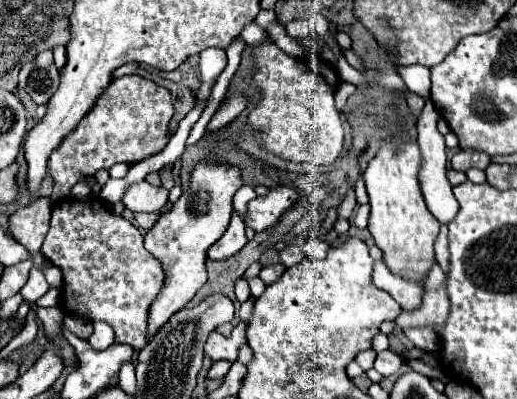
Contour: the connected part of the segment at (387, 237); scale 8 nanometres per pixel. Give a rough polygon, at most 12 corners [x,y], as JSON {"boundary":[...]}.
{"boundary":[[386,143],[364,171],[368,231],[386,267],[426,281],[440,223],[418,143]]}

